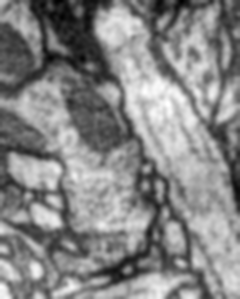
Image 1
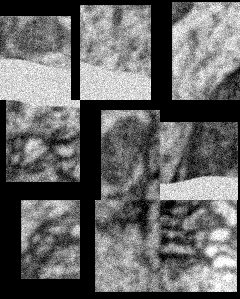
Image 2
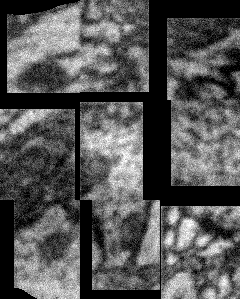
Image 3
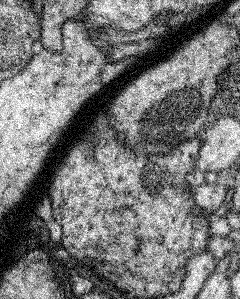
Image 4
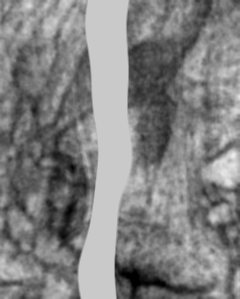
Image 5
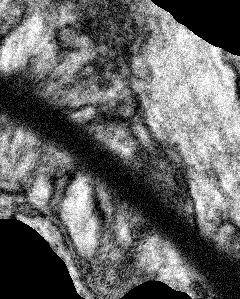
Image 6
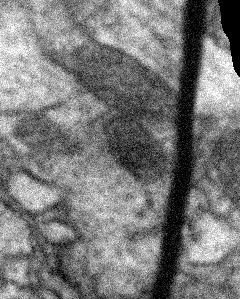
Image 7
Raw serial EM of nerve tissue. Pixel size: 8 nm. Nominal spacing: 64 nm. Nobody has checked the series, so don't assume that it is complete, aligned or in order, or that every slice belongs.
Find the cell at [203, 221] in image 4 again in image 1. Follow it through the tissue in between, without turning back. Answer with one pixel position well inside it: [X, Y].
[71, 116]

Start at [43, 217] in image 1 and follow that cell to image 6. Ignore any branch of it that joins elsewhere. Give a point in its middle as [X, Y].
[38, 195]

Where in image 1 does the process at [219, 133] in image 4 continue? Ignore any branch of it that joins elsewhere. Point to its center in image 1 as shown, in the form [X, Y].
[39, 173]

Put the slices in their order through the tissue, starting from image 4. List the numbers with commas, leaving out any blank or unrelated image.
4, 2, 6, 7, 5, 3, 1

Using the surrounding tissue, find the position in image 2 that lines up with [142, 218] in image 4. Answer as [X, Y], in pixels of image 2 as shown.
[122, 57]

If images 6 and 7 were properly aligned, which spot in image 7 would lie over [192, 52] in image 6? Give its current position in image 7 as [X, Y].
[228, 79]

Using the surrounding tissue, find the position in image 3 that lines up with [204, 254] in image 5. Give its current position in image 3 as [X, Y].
[223, 210]

